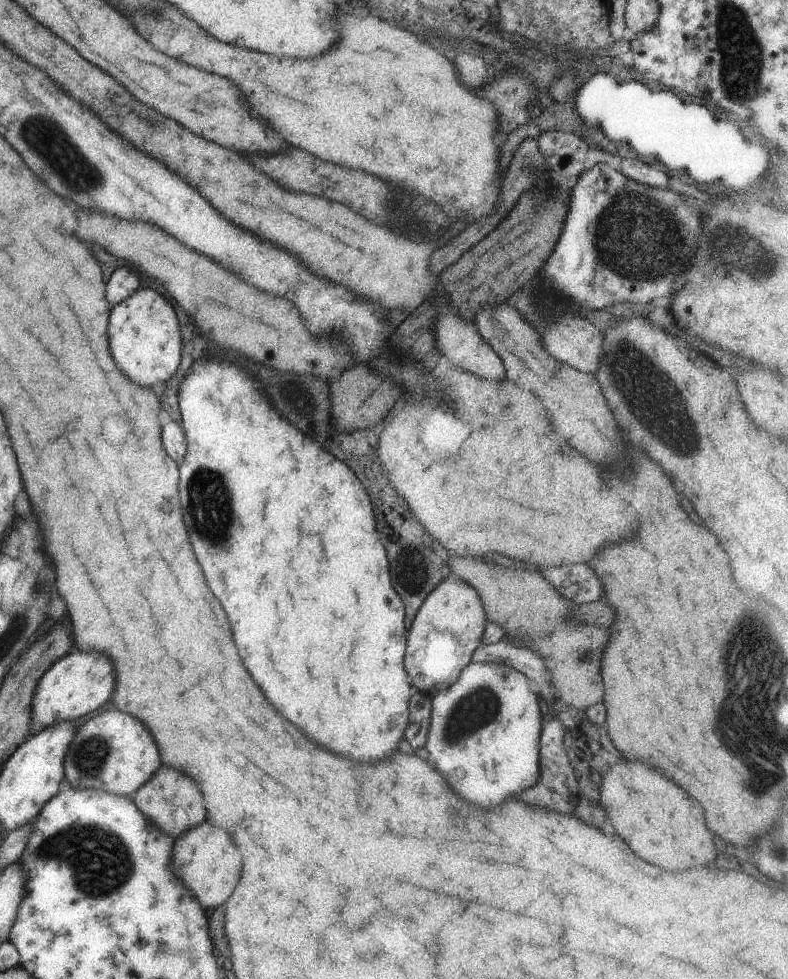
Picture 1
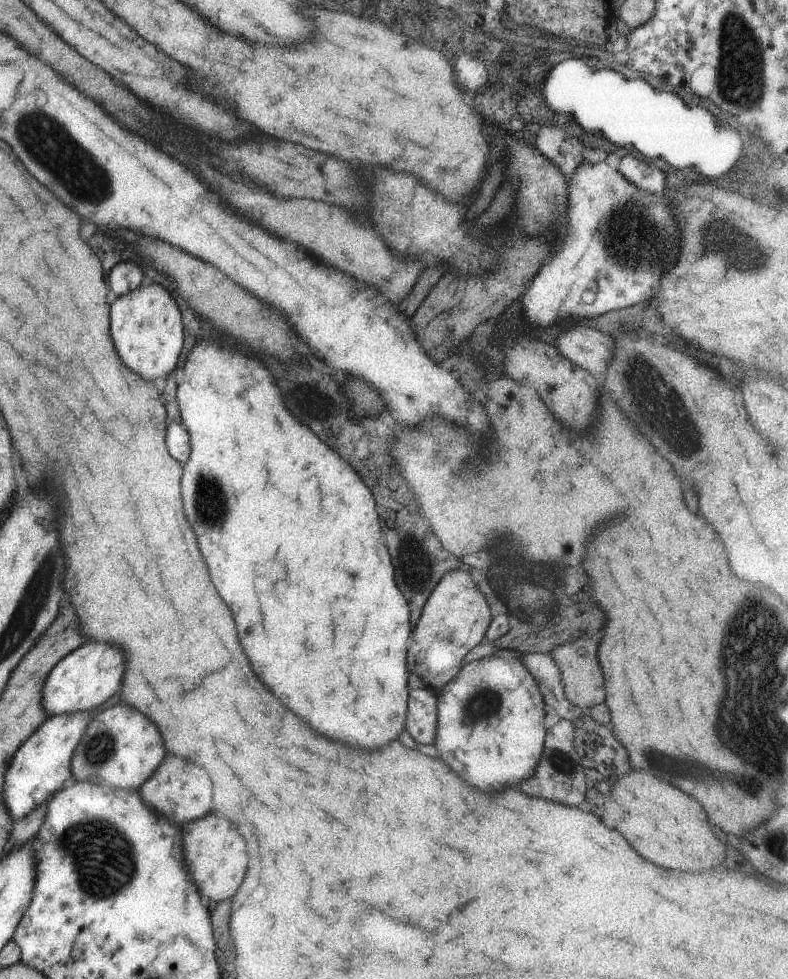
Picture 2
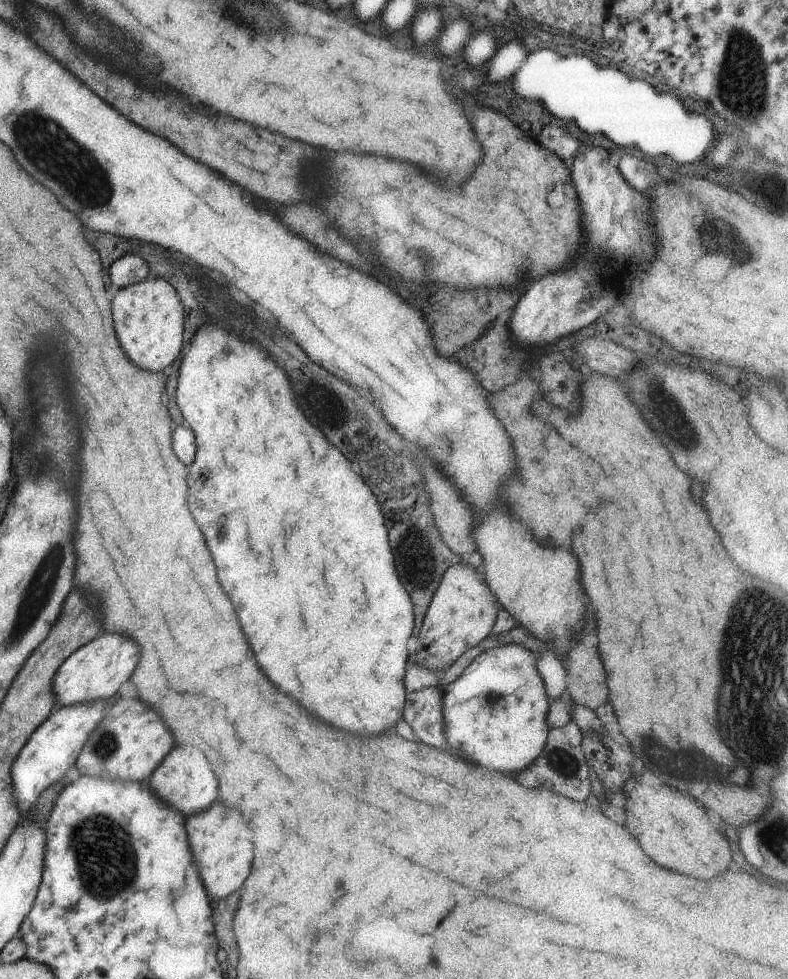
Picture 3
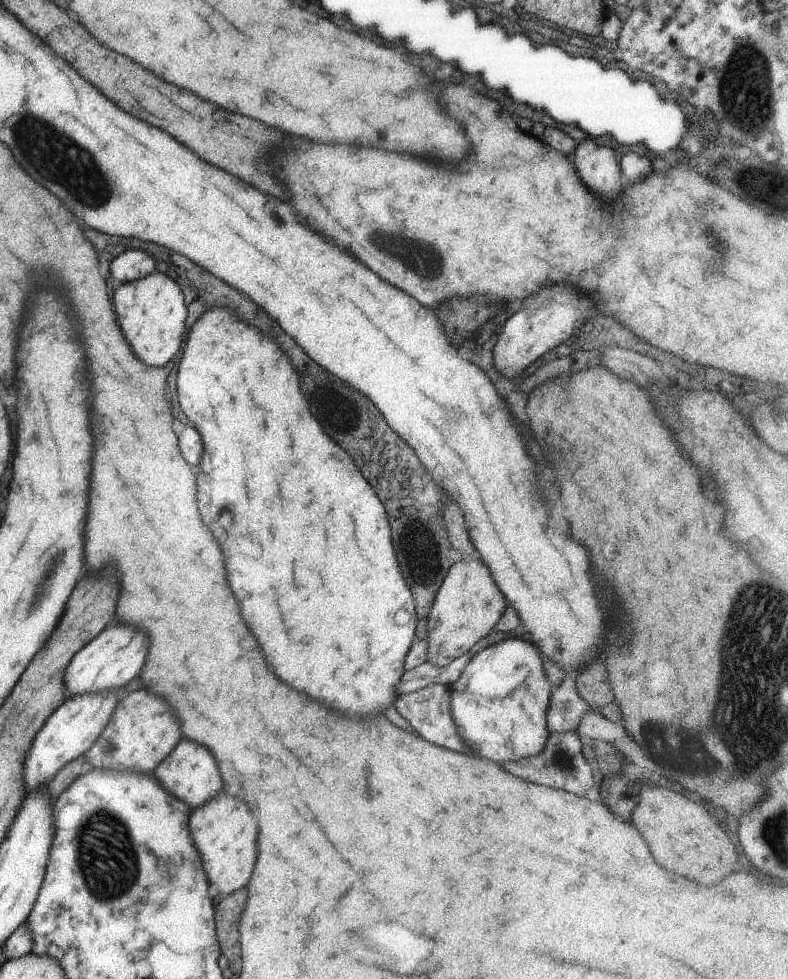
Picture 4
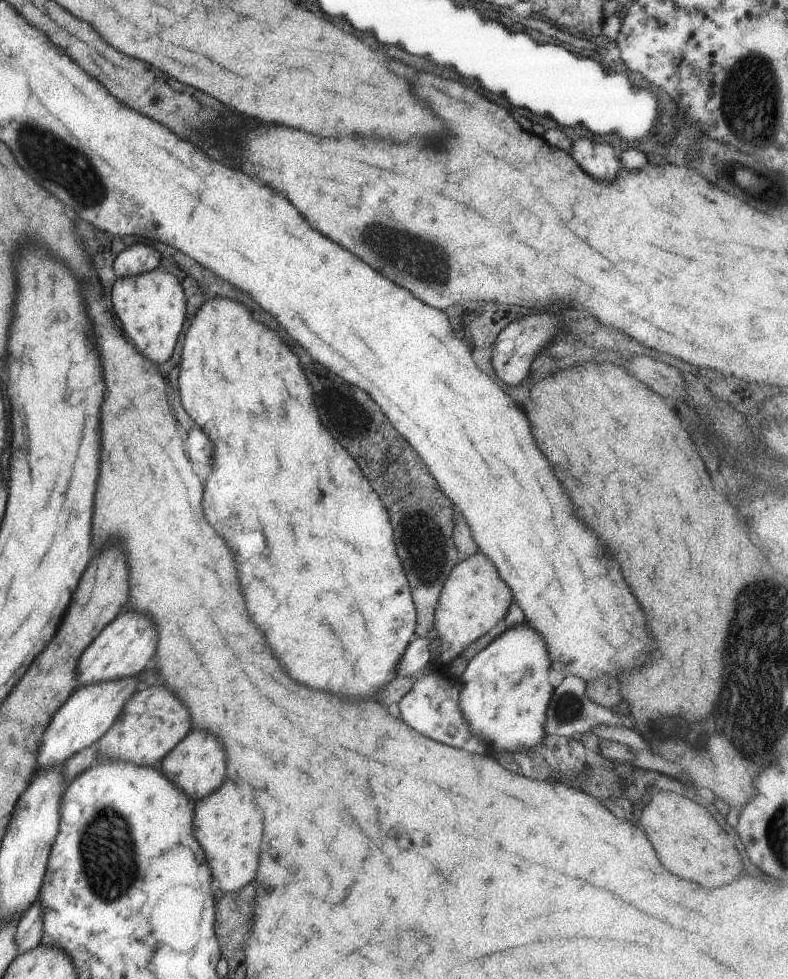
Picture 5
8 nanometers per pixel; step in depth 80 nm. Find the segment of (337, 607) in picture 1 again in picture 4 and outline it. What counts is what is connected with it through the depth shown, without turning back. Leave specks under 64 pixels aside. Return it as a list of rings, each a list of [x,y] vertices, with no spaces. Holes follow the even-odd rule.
[[[209,308],[209,310],[205,310],[205,312],[195,320],[195,324],[193,324],[191,328],[186,330],[185,339],[182,345],[183,352],[179,357],[179,372],[177,372],[176,378],[177,398],[179,400],[179,406],[181,406],[181,410],[183,410],[183,414],[193,422],[193,426],[197,428],[197,432],[199,432],[201,438],[203,438],[203,456],[201,456],[201,462],[199,462],[201,472],[195,476],[195,484],[197,484],[197,508],[199,508],[199,514],[201,514],[203,524],[211,530],[211,534],[215,536],[215,540],[217,540],[219,546],[221,546],[221,552],[223,552],[223,558],[225,558],[227,582],[229,582],[229,586],[231,586],[231,592],[235,594],[235,600],[237,600],[239,606],[241,606],[241,616],[243,616],[247,628],[251,630],[251,634],[253,634],[255,640],[259,642],[259,646],[261,646],[261,650],[263,650],[263,656],[267,658],[269,666],[275,670],[275,676],[277,676],[279,680],[287,682],[287,686],[291,686],[293,690],[301,690],[301,692],[305,692],[307,696],[311,696],[311,698],[323,702],[325,706],[331,706],[333,710],[339,710],[339,712],[351,714],[351,716],[353,716],[353,714],[365,716],[365,714],[371,714],[371,712],[375,714],[375,712],[379,712],[379,710],[384,710],[388,706],[391,706],[392,702],[396,699],[396,696],[399,695],[396,692],[395,683],[403,674],[403,657],[407,654],[409,647],[412,645],[411,640],[413,638],[413,630],[416,627],[416,612],[412,594],[409,592],[407,584],[403,582],[401,574],[399,574],[399,566],[397,566],[397,560],[395,560],[395,554],[393,554],[393,548],[391,548],[389,524],[387,524],[387,518],[385,518],[385,510],[383,510],[381,500],[373,494],[371,486],[363,480],[363,476],[359,474],[359,470],[357,470],[357,466],[353,464],[353,460],[351,460],[351,458],[349,458],[335,442],[331,442],[331,438],[321,430],[321,426],[317,424],[317,420],[309,414],[307,402],[305,402],[303,392],[301,392],[301,388],[299,388],[299,378],[297,378],[297,374],[295,374],[295,370],[293,370],[289,358],[279,350],[279,346],[277,346],[271,338],[263,336],[257,328],[247,326],[243,320],[237,320],[237,316],[235,316],[231,310],[227,310],[227,308]]]

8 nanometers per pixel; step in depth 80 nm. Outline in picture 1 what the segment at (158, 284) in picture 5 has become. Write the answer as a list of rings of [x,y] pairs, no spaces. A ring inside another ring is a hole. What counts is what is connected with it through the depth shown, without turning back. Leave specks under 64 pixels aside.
[[[141,288],[119,304],[111,306],[107,334],[109,352],[115,364],[131,382],[139,386],[151,386],[155,382],[167,380],[179,364],[181,336],[175,312],[163,296],[155,294],[149,288]]]

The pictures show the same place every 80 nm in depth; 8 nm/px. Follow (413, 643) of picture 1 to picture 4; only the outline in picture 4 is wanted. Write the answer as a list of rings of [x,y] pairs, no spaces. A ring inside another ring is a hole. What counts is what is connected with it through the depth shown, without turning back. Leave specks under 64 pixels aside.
[[[457,560],[451,563],[428,614],[426,661],[444,667],[469,650],[477,640],[489,633],[501,618],[505,608],[503,598],[487,566],[483,566],[479,560]]]

